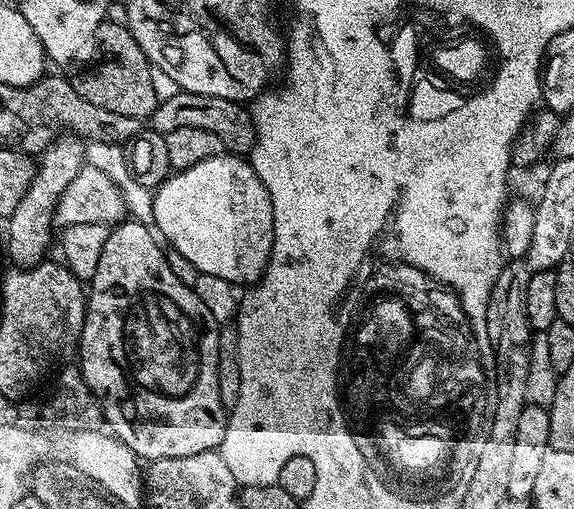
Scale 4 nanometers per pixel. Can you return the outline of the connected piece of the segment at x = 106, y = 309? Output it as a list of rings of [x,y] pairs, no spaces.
[[[127,218],[110,228],[108,242],[104,242],[104,251],[100,254],[100,263],[96,266],[96,274],[88,281],[86,317],[83,320],[82,335],[76,345],[76,356],[82,359],[80,361],[82,377],[85,378],[90,391],[93,392],[95,400],[102,406],[102,414],[109,431],[130,447],[137,457],[151,462],[164,458],[187,458],[188,455],[200,454],[201,451],[221,449],[228,409],[222,405],[222,395],[217,384],[219,321],[214,320],[212,314],[208,314],[208,306],[204,306],[204,302],[200,302],[193,287],[180,282],[180,278],[176,278],[176,274],[172,274],[172,266],[168,266],[163,245],[155,239],[151,229],[147,228],[133,218]]]

